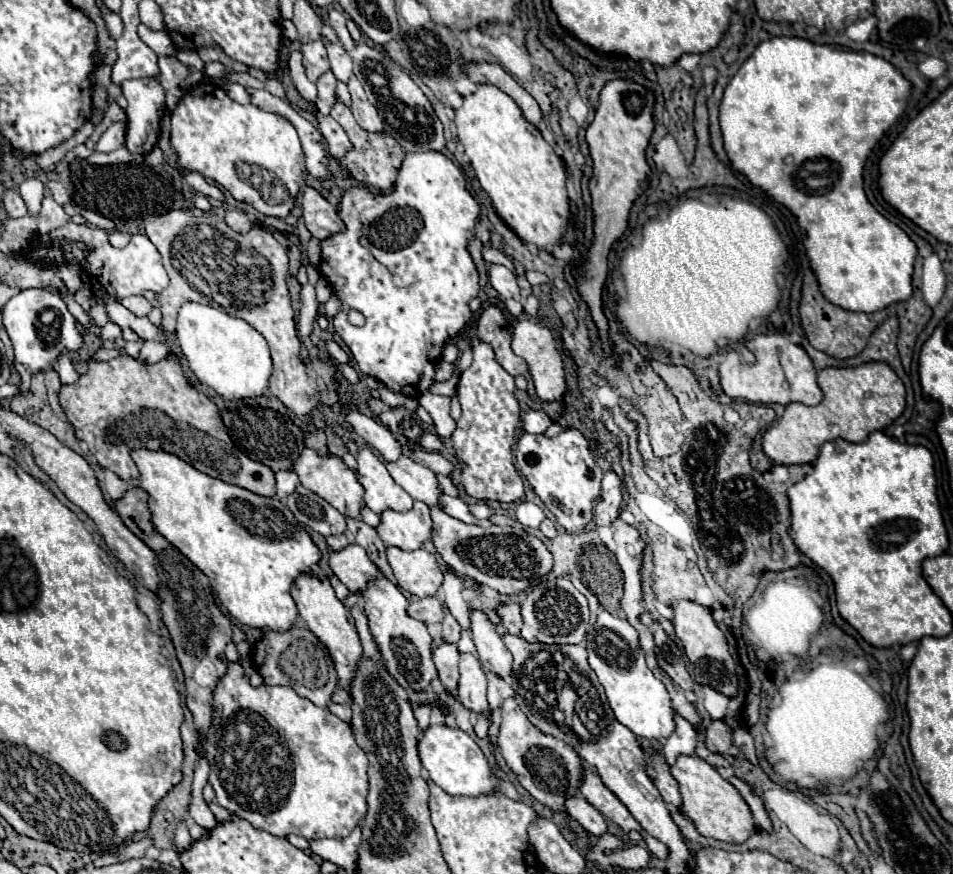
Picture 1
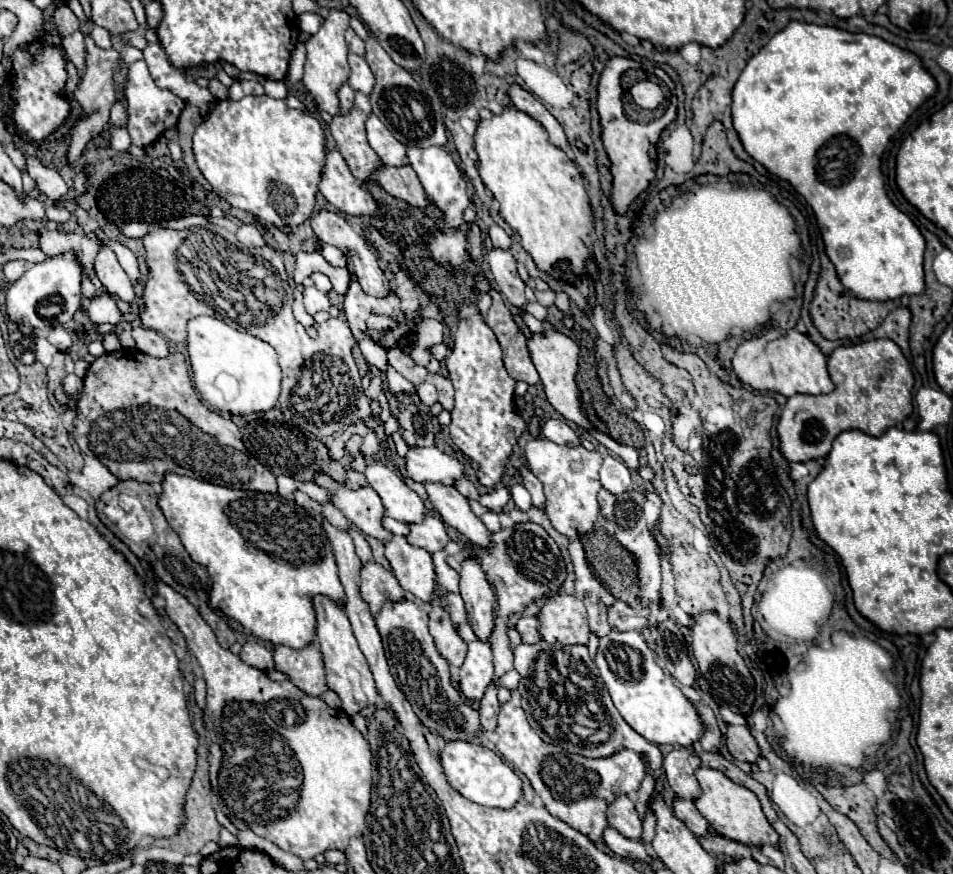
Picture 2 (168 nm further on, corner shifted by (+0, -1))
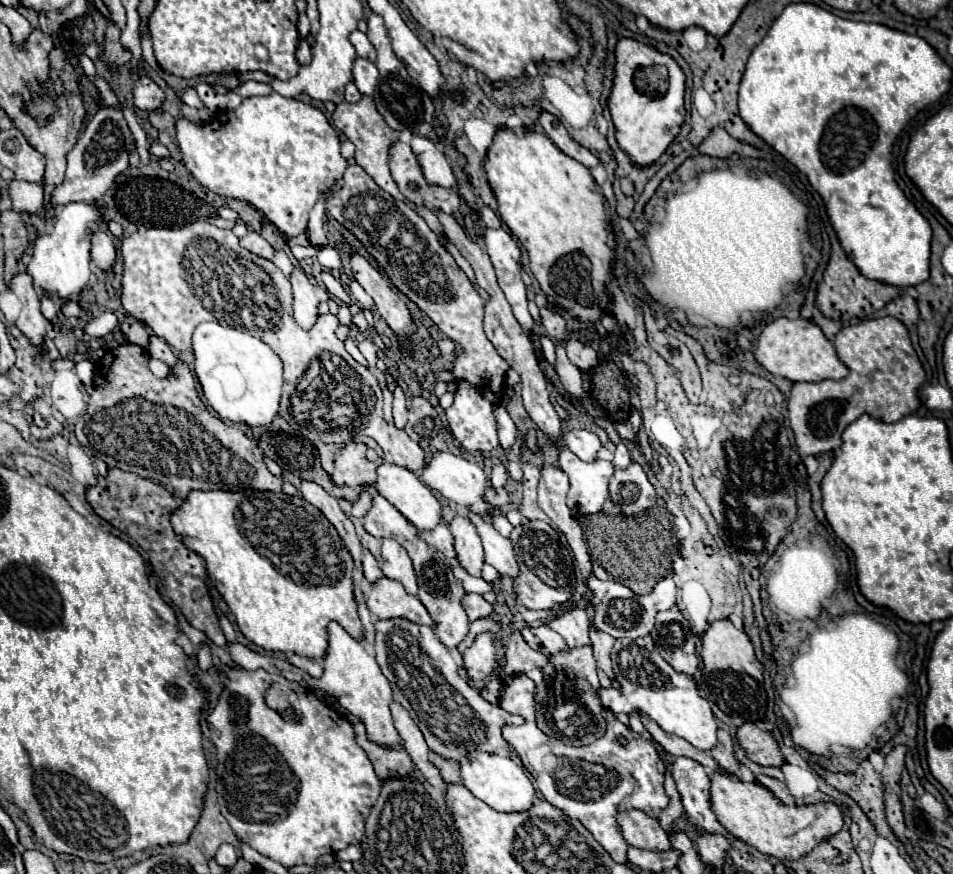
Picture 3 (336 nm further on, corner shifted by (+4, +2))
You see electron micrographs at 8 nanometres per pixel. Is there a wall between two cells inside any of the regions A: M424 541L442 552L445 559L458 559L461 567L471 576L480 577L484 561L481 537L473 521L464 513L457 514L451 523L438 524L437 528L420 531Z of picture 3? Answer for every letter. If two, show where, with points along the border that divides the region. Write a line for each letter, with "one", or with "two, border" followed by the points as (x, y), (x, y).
A: two, border (449, 524), (453, 540), (457, 556)

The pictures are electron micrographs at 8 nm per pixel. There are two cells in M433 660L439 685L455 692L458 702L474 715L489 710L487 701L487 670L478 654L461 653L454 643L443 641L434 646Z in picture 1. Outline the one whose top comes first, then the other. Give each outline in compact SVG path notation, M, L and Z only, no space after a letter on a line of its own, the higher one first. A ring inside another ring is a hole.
M443 641L438 646L434 646L433 660L438 671L439 685L444 685L445 691L455 692L459 681L459 660L460 652L454 643Z
M461 653L459 681L455 691L458 702L474 715L489 710L487 701L487 670L478 654Z

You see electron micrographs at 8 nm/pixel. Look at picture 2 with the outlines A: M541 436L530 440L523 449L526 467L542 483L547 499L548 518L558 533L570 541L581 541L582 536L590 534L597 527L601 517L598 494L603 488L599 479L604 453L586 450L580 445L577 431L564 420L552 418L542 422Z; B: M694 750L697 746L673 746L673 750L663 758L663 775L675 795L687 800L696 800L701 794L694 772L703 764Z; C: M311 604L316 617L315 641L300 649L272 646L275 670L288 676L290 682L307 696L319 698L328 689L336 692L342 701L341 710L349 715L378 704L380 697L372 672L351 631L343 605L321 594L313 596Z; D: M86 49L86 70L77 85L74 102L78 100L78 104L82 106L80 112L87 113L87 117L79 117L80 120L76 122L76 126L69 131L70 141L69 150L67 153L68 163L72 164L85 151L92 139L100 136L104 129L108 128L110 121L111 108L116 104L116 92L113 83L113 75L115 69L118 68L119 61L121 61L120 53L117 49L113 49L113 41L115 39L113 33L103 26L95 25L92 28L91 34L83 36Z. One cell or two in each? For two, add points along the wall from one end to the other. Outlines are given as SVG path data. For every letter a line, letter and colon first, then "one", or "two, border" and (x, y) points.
A: two, border (540, 436), (557, 443), (579, 445)
B: one
C: two, border (315, 642), (322, 655), (328, 688)
D: two, border (91, 34), (91, 38), (99, 47), (112, 49)

